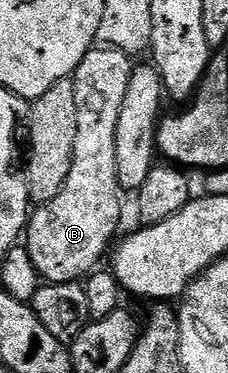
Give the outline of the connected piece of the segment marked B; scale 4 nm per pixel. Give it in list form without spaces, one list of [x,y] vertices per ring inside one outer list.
[[[93,48],[78,64],[72,78],[78,100],[78,140],[74,142],[74,160],[70,176],[66,176],[66,184],[62,184],[62,192],[58,192],[54,200],[37,205],[31,211],[26,227],[26,245],[30,260],[34,260],[34,268],[38,268],[45,283],[80,282],[87,279],[88,275],[101,265],[100,257],[104,253],[107,255],[113,245],[112,237],[120,226],[120,213],[124,210],[123,204],[120,203],[122,191],[116,159],[118,112],[122,112],[122,100],[126,100],[133,65],[133,59],[120,50]]]

